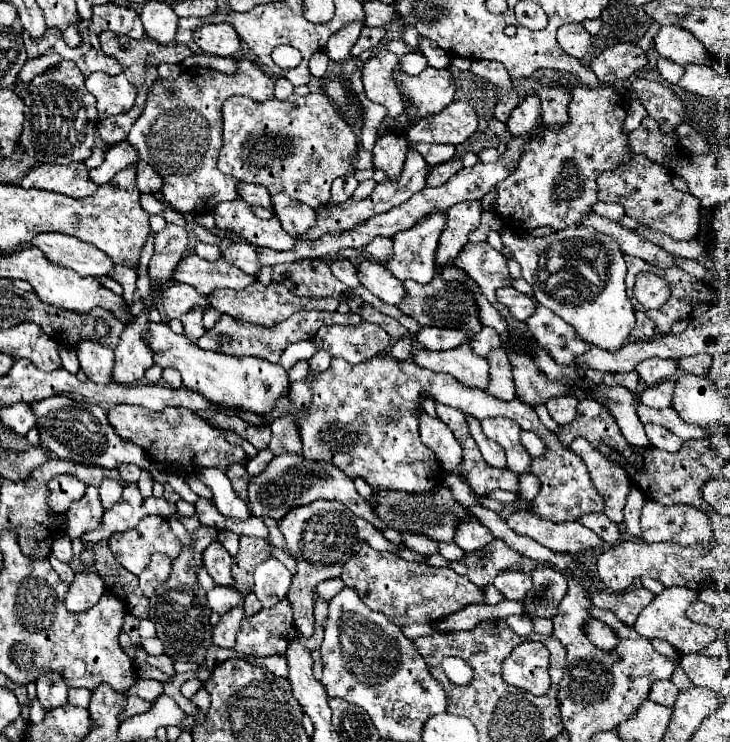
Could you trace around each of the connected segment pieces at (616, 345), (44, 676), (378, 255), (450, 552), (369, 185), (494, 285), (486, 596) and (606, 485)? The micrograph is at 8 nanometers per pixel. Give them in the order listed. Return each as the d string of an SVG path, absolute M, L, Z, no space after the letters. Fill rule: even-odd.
M569 227L561 229L549 237L531 237L525 231L503 231L501 233L503 243L513 251L513 257L519 261L523 279L533 287L535 299L549 307L555 315L559 315L563 321L567 321L579 339L585 343L591 343L605 351L617 351L625 343L625 339L631 335L635 315L633 305L625 293L625 261L619 245L603 233L597 233L589 227Z
M41 673L35 681L37 685L37 699L45 711L53 707L61 707L67 703L67 685L57 673Z
M377 237L377 239L373 239L373 241L365 247L365 251L367 251L369 255L373 255L375 261L387 263L387 261L393 257L393 241L391 241L391 239L385 239L385 237Z
M437 541L437 545L439 545L439 555L443 555L447 561L461 559L463 555L463 551L453 541Z
M369 179L369 181L361 181L359 187L353 191L353 199L365 199L365 197L369 197L375 185L377 185L377 183L375 183L373 179Z
M487 241L483 243L465 243L453 263L463 269L479 287L481 293L493 301L493 295L499 287L509 285L507 259L501 251L493 249Z
M485 585L483 587L483 603L487 603L487 605L497 605L497 603L501 603L503 601L503 597L501 597L501 593L493 587L493 585Z
M575 439L569 445L569 449L573 449L581 457L581 461L587 465L595 489L605 499L605 515L613 523L621 523L623 521L625 497L627 497L629 483L631 483L625 469L621 465L605 459L605 455L599 453L585 439Z

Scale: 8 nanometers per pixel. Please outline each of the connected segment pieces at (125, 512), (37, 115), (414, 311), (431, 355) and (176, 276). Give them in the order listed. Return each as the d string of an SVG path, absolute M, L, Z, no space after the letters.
M131 483L123 489L121 499L115 503L113 509L109 509L103 515L103 521L97 529L85 533L81 541L91 541L97 543L101 539L109 539L113 533L133 529L143 517L147 515L159 515L159 517L169 517L177 511L177 507L169 501L161 499L142 499L137 484Z
M61 61L59 65L51 67L43 75L35 77L29 83L29 95L25 97L25 123L21 131L19 145L23 151L33 157L37 163L53 163L53 165L67 165L71 161L85 161L91 155L91 147L95 141L95 125L97 125L97 109L95 99L85 91L85 77L77 71L73 61Z
M435 275L433 283L421 285L421 283L413 283L413 281L403 281L405 287L405 299L397 305L405 315L413 317L415 321L419 321L421 325L433 325L433 327L469 327L471 335L477 335L477 331L481 331L481 323L477 317L477 307L469 295L469 291L465 291L465 287L461 287L461 283L453 283L451 289L449 285Z
M461 345L447 351L419 349L411 359L423 369L431 369L435 373L449 373L459 383L469 387L485 389L489 383L487 359L473 355L473 351L469 351L469 345Z
M187 255L175 267L171 281L187 283L195 287L201 295L209 295L211 291L223 287L245 289L255 279L251 275L245 275L231 263L223 263L223 259L219 259L217 263L209 263L197 255Z

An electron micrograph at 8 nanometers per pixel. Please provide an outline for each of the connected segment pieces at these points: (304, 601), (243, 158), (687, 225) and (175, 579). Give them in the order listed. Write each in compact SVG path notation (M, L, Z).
M313 501L309 505L295 507L279 521L279 529L285 535L289 551L297 555L295 559L297 575L293 577L287 599L291 601L295 625L303 637L313 635L313 595L311 591L321 581L341 575L341 567L361 549L363 543L369 543L371 547L375 547L375 551L395 551L399 547L395 543L389 543L381 531L377 531L371 523L365 523L365 519L353 515L343 503L337 503L337 501Z
M321 91L307 97L293 93L285 101L269 99L263 103L237 95L223 105L223 147L217 169L239 181L263 185L269 195L283 191L313 209L329 203L331 183L355 171L351 165L353 151L357 151L353 127Z
M631 155L627 163L617 167L615 171L603 173L597 179L599 185L599 201L619 203L625 207L625 215L639 221L645 227L663 231L677 241L689 241L699 231L699 211L701 203L697 197L689 193L681 193L671 185L671 173L649 161L645 155Z
M201 525L195 533L191 533L191 543L183 547L181 555L173 561L169 579L149 597L149 619L157 627L157 637L165 643L165 655L169 655L173 661L193 661L197 665L203 665L205 651L211 647L211 609L207 605L207 593L197 581L197 569L201 567L203 549L213 541L215 529L211 527Z

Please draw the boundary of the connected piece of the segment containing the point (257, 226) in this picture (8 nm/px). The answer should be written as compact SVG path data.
M243 199L219 203L211 211L211 215L215 219L217 229L233 233L233 235L241 235L255 247L269 247L275 251L293 249L295 239L291 235L285 235L285 231L281 231L281 223L277 223L275 217L267 221L257 219L253 215L251 206L247 205Z

